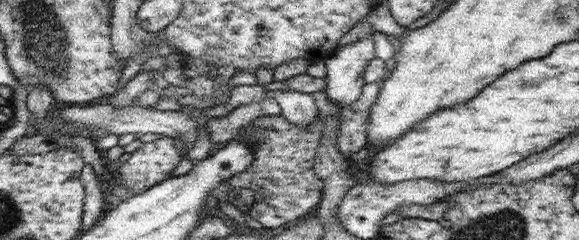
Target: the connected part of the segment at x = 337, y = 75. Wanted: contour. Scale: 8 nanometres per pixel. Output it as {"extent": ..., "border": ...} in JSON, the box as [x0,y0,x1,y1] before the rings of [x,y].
{"extent":[325,33,376,107],"border":[[[374,33],[361,41],[341,45],[326,63],[327,87],[325,93],[337,107],[347,107],[361,99],[363,74],[367,64],[376,56]]]}

